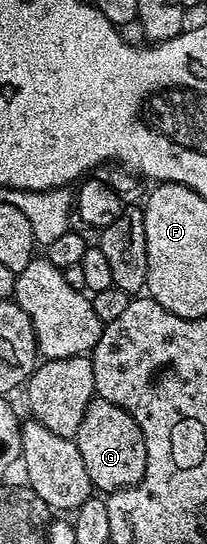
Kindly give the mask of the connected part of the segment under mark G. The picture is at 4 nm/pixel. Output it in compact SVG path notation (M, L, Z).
M94 397L83 416L83 424L79 424L75 441L79 456L83 456L83 464L87 464L87 476L91 476L98 491L125 490L143 480L143 472L147 468L147 448L143 432L123 408Z

